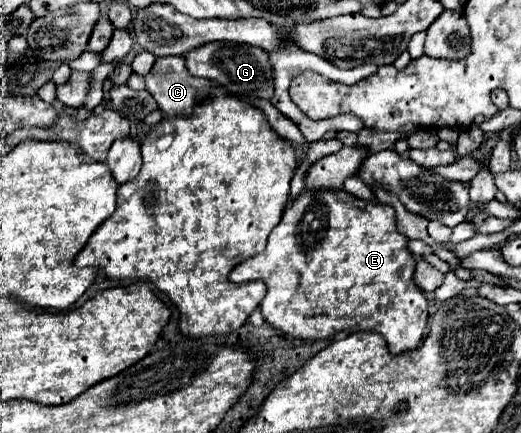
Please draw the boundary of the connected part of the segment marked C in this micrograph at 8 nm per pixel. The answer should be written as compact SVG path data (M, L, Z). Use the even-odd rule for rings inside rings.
M181 56L157 58L151 72L145 76L145 84L147 84L147 90L155 96L165 116L189 116L197 104L203 104L211 96L213 88L219 88L213 82L207 82L205 78L191 76L185 66L185 58Z

